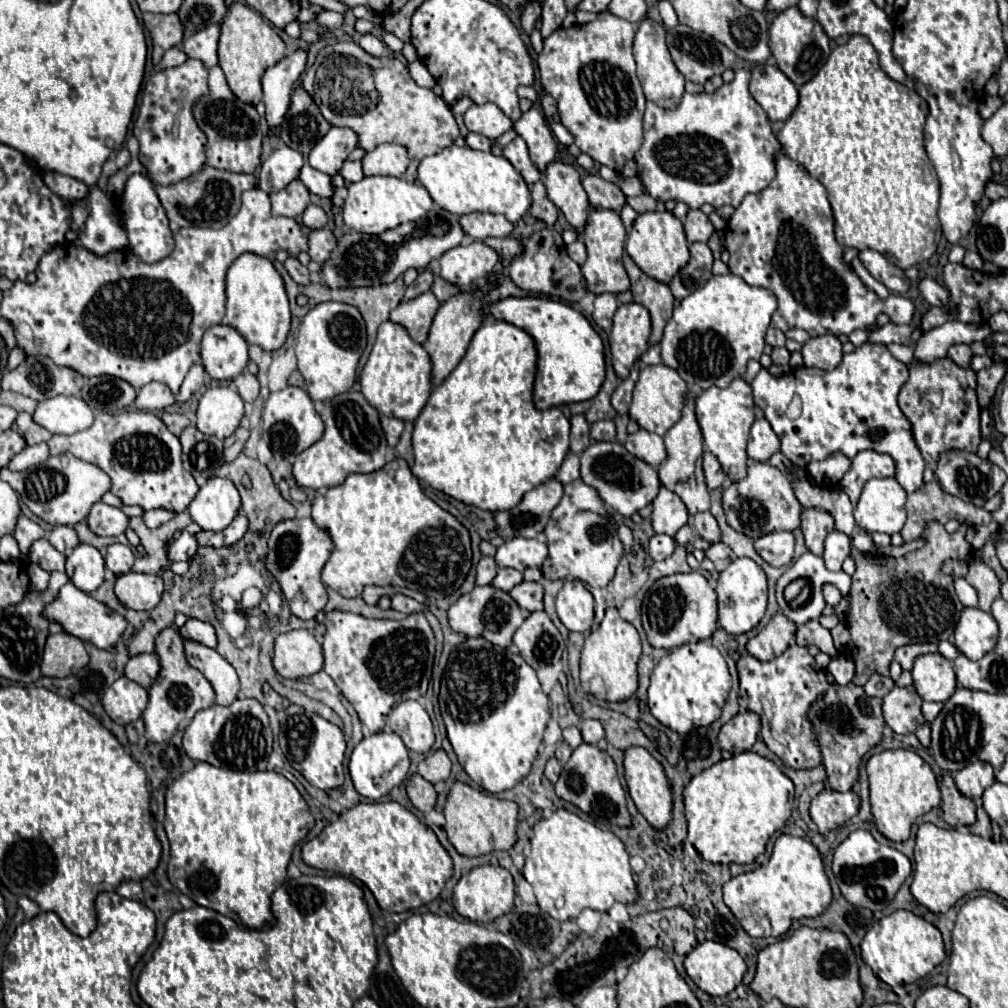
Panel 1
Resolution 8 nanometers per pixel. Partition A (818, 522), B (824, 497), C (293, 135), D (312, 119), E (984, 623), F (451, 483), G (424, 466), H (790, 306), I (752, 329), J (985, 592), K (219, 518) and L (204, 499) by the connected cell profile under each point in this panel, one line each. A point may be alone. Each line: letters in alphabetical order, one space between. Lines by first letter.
A
B
C D
E
F G
H
I
J
K L

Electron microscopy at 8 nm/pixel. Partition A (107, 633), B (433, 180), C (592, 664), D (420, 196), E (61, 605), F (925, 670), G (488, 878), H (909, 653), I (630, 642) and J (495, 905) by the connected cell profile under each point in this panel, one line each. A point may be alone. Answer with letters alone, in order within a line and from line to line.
A E
B
C I
D
F
G J
H

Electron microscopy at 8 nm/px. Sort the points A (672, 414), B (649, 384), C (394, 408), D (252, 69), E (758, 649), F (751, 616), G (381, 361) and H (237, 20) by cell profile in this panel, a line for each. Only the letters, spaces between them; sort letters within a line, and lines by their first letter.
A B
C G
D H
E
F

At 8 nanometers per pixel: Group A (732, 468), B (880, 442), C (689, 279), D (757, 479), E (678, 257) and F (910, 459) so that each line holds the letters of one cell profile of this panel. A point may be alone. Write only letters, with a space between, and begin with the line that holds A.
A
B F
C
D
E

